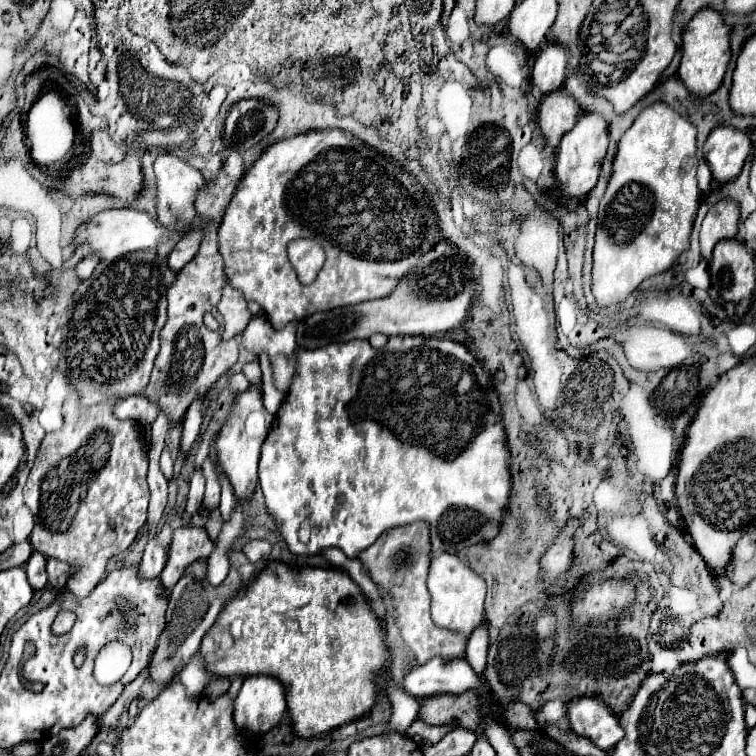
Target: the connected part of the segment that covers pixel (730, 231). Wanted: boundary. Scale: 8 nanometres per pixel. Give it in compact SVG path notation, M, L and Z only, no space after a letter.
M724 199L714 205L714 209L708 211L702 231L700 231L700 247L702 247L702 259L708 263L710 255L714 251L714 245L722 239L734 239L738 231L740 221L740 209L734 201Z

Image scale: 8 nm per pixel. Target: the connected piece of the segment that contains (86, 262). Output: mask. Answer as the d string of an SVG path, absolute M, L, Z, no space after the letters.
M84 257L84 259L76 265L76 277L78 277L80 281L86 281L86 279L92 275L92 271L94 271L96 265L98 265L96 259L92 259L92 257Z

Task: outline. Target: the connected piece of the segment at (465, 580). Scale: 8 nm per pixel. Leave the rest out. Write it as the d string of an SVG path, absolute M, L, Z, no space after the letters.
M442 553L432 559L428 575L428 591L432 595L432 619L438 627L470 635L478 625L486 621L484 617L486 581L458 555Z

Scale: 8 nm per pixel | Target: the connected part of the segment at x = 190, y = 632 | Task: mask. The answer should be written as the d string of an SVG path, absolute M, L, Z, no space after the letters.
M230 567L228 577L218 587L210 585L208 581L200 581L200 579L194 579L194 577L188 577L188 575L182 577L174 585L174 589L168 597L166 627L164 627L160 639L158 639L158 647L156 647L154 657L148 665L152 681L166 685L166 683L176 679L176 675L186 667L186 663L198 653L204 633L214 625L224 603L228 599L232 599L240 591L240 587L242 587L242 579L240 579L240 575L234 567Z

